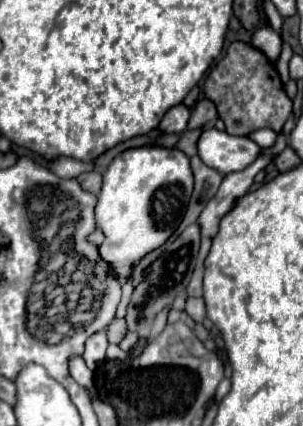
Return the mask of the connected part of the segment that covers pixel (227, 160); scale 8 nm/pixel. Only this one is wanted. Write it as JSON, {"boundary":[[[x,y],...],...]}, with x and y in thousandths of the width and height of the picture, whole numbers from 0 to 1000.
{"boundary":[[[673,300],[653,324],[653,362],[680,390],[726,408],[752,408],[832,385],[858,362],[858,343],[812,319],[766,319],[713,300]]]}

